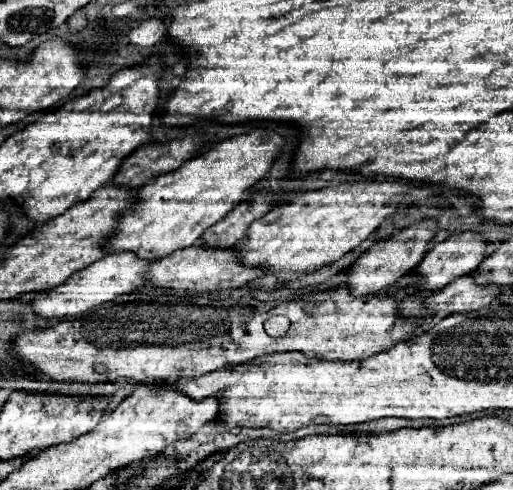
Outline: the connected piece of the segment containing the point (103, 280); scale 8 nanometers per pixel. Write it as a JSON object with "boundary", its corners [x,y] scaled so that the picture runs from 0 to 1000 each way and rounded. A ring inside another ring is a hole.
{"boundary":[[[211,518],[187,535],[179,535],[172,547],[144,555],[125,580],[78,596],[70,600],[58,620],[66,641],[82,645],[82,649],[129,649],[129,645],[148,645],[168,637],[172,629],[195,624],[203,616],[218,616],[226,604],[234,600],[250,600],[265,588],[277,588],[285,580],[285,571],[277,567],[277,559],[285,555],[285,543],[292,535],[261,535],[261,527],[253,527],[253,518]]]}

